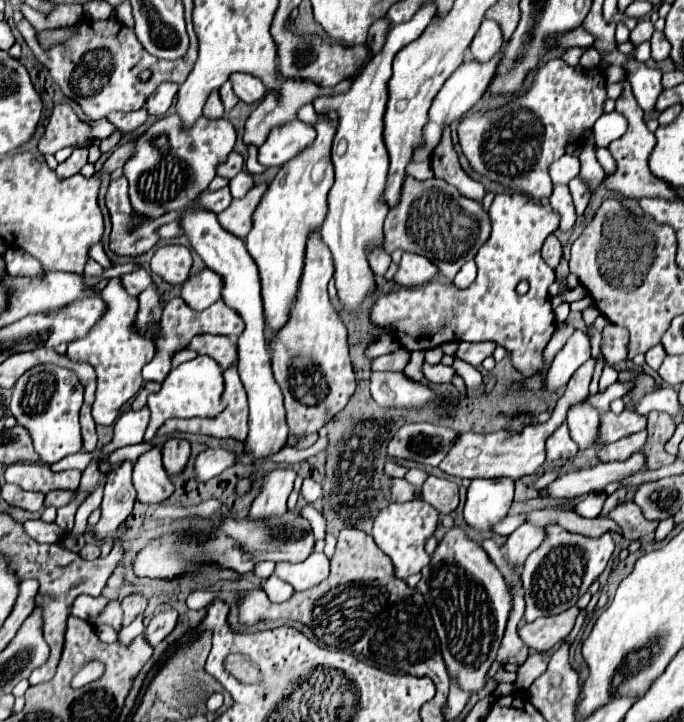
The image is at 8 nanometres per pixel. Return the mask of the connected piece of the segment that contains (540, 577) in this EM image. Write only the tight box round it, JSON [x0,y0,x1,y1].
[521,525,615,621]

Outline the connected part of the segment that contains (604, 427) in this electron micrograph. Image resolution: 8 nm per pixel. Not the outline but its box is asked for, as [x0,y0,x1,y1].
[599,409,647,443]

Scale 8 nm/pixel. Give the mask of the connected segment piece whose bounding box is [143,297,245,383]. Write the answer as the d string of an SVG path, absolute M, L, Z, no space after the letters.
M175 297L171 299L165 307L163 307L163 317L161 317L161 329L163 335L161 339L155 343L157 347L157 355L153 357L153 361L149 361L143 367L143 381L163 381L167 377L167 371L171 371L171 355L183 347L187 347L187 343L191 341L193 335L197 333L213 333L213 335L239 335L243 331L245 323L243 319L239 319L239 313L233 311L229 305L225 305L223 299L215 301L211 307L203 309L203 311L195 311L191 309L183 299Z

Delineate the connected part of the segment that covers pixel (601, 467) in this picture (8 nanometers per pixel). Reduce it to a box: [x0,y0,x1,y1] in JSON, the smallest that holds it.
[547,451,647,499]

